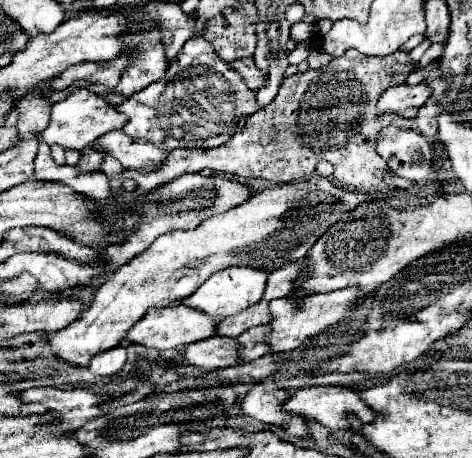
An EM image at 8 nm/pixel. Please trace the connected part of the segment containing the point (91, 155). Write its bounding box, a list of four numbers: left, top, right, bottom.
[77,147,103,171]

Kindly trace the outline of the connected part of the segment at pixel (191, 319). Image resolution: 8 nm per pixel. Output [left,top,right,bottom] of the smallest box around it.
[127,305,219,349]

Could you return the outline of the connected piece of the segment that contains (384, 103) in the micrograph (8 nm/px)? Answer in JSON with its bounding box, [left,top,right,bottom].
[377,85,429,119]

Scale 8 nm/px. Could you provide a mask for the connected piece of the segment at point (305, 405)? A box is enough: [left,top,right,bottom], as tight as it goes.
[283,387,375,429]

